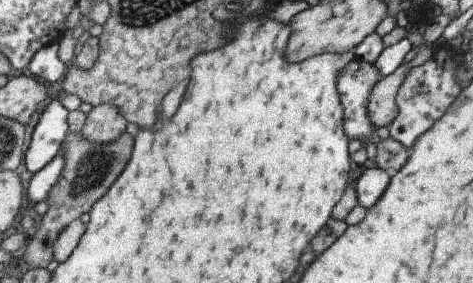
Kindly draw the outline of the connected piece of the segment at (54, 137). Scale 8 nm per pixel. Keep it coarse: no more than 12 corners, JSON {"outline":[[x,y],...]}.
{"outline":[[53,98],[39,115],[21,161],[36,174],[58,154],[69,132]]}

